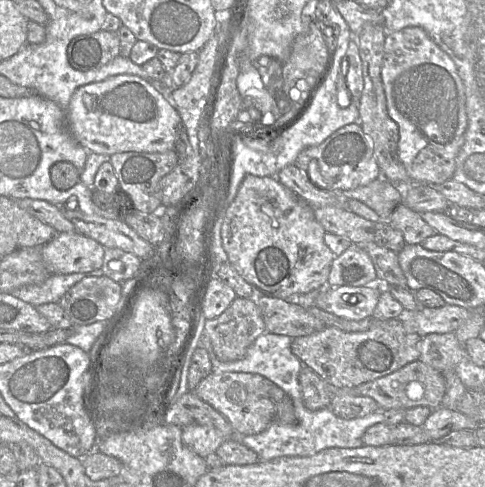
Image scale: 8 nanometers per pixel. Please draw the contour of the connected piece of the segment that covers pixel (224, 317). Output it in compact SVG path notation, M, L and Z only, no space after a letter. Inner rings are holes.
M237 296L221 315L205 320L204 331L217 358L229 362L242 359L266 326L256 299Z

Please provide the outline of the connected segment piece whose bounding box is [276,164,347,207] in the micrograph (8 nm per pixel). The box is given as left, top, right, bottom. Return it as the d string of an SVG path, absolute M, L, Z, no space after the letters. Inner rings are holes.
M295 164L282 168L276 178L312 207L344 206L347 200L343 193L340 193L342 191L325 190L316 186L310 180L308 173Z

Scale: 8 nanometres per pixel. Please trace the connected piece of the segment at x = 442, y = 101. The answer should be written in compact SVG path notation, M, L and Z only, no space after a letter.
M417 26L388 32L385 37L381 79L387 111L399 129L398 157L415 184L441 184L452 179L456 157L464 143L468 126L465 87L451 57Z

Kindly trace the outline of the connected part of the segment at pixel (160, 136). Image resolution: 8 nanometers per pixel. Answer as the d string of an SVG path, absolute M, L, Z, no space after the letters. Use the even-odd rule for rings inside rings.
M130 74L112 76L76 89L70 99L66 117L69 129L80 145L88 152L109 156L130 151L163 153L172 150L181 126L177 109L147 80Z

